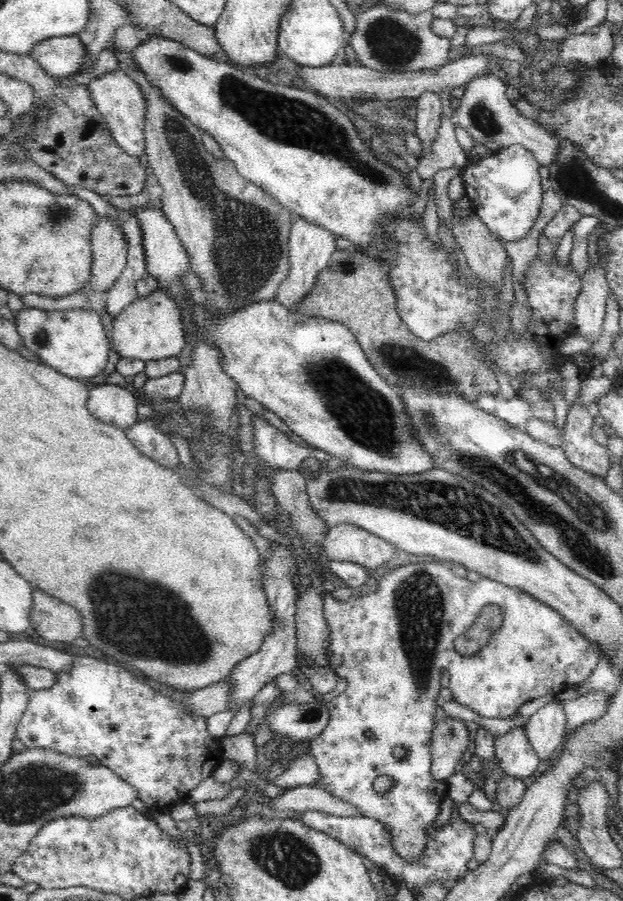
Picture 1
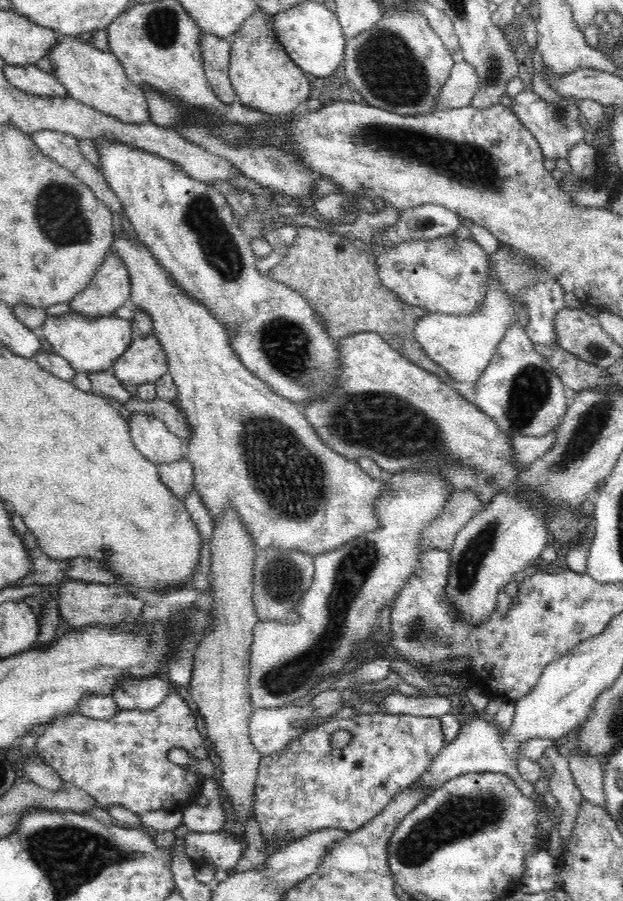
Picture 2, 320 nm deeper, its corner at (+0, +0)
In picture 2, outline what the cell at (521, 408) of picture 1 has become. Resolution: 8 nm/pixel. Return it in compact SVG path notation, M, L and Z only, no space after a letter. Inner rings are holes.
M512 322L498 344L496 354L492 356L488 368L482 372L478 378L479 382L474 388L475 404L484 411L490 418L496 421L496 424L509 436L546 436L554 428L558 428L563 420L563 416L568 410L568 389L564 382L561 382L558 374L554 372L554 367L534 349L534 343L520 327L518 322Z

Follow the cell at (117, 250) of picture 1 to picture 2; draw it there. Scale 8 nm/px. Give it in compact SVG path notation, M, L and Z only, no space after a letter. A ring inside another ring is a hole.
M109 253L88 286L69 305L71 310L88 318L100 318L115 315L128 298L131 298L131 280L127 266L118 255Z

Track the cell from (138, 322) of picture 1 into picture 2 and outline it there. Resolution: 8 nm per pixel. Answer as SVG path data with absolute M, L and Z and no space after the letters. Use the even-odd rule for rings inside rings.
M133 337L128 350L111 366L114 376L123 386L140 386L156 383L168 373L168 359L158 337Z

